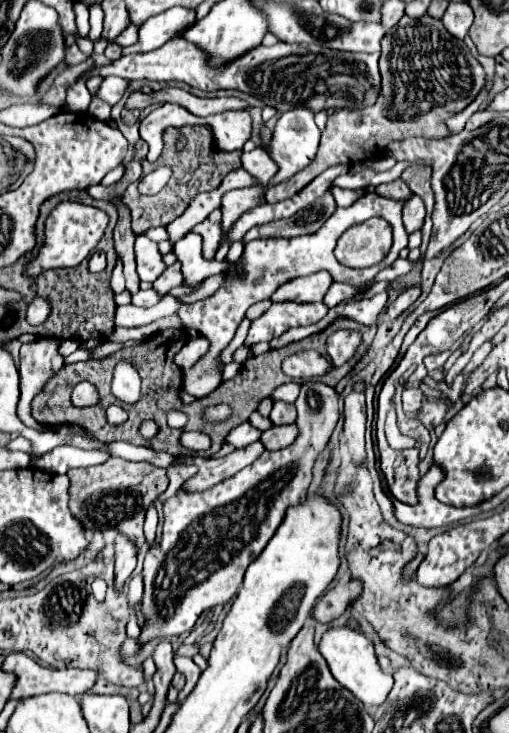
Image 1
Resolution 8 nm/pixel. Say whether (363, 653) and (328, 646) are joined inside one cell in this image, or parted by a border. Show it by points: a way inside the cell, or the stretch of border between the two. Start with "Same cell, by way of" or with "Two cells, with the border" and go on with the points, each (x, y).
Same cell, by way of (345, 656)

